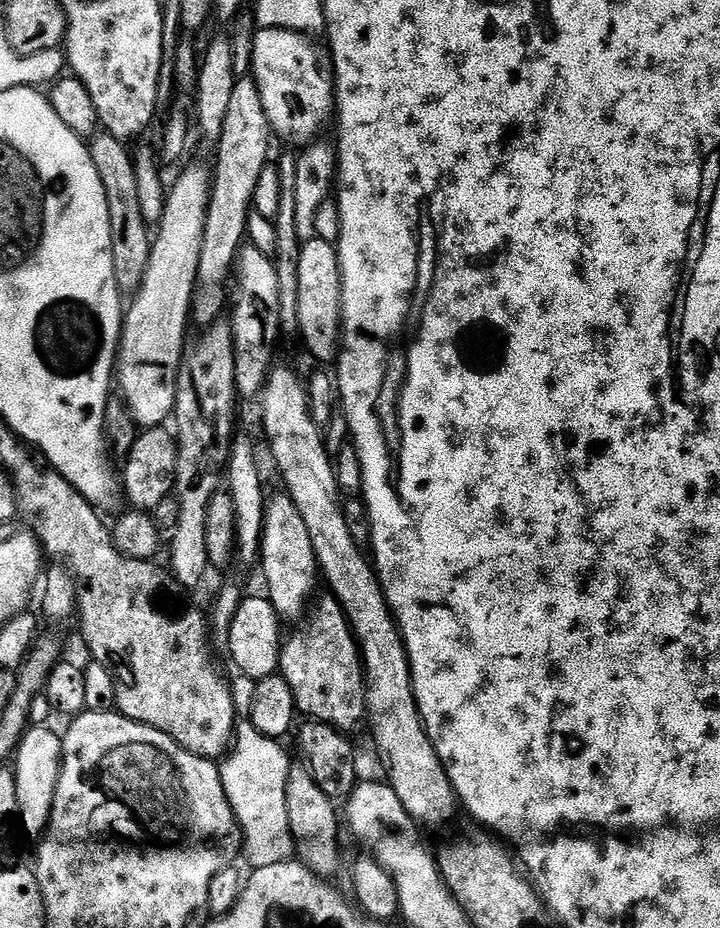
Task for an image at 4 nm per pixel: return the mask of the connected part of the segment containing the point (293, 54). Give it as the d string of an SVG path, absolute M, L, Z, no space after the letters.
M260 28L258 34L260 36L256 36L252 40L252 44L256 48L260 48L260 52L256 52L252 56L252 69L250 69L251 75L255 77L257 82L257 87L260 90L262 106L265 107L265 113L268 116L268 124L271 128L271 131L275 133L278 137L285 136L288 140L306 140L305 142L311 141L316 131L319 130L320 127L323 126L324 123L329 123L330 117L334 112L334 100L333 100L333 92L334 92L334 69L330 63L330 56L327 51L323 47L319 48L318 45L315 44L312 40L307 40L309 37L305 35L303 32L295 32L286 28Z

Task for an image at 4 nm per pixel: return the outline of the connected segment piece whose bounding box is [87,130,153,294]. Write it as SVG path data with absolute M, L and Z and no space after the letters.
M100 130L87 141L88 153L102 178L106 190L106 202L110 210L110 234L112 235L112 261L116 275L116 287L124 294L140 291L140 283L148 276L148 263L152 253L153 237L148 236L150 225L143 220L138 202L138 179L130 148L125 141L114 138L114 134Z

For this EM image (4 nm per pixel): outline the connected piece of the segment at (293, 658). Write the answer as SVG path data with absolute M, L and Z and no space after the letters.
M325 594L310 610L306 628L296 631L283 641L280 650L278 672L294 694L296 709L301 715L308 715L319 723L343 725L343 720L364 718L367 713L367 679L364 677L363 657L359 644L352 632L351 624L339 600Z

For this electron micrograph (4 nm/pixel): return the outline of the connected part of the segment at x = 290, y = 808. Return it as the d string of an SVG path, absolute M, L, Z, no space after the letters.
M289 767L286 782L286 810L292 827L292 838L296 842L295 855L318 876L332 878L340 868L340 852L336 842L336 831L342 824L336 821L336 808L328 801L324 788L311 767Z

